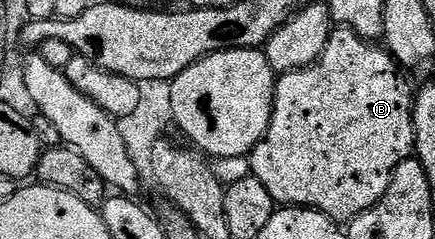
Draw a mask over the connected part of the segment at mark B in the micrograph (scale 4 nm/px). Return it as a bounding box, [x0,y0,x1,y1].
[248,30,414,221]

